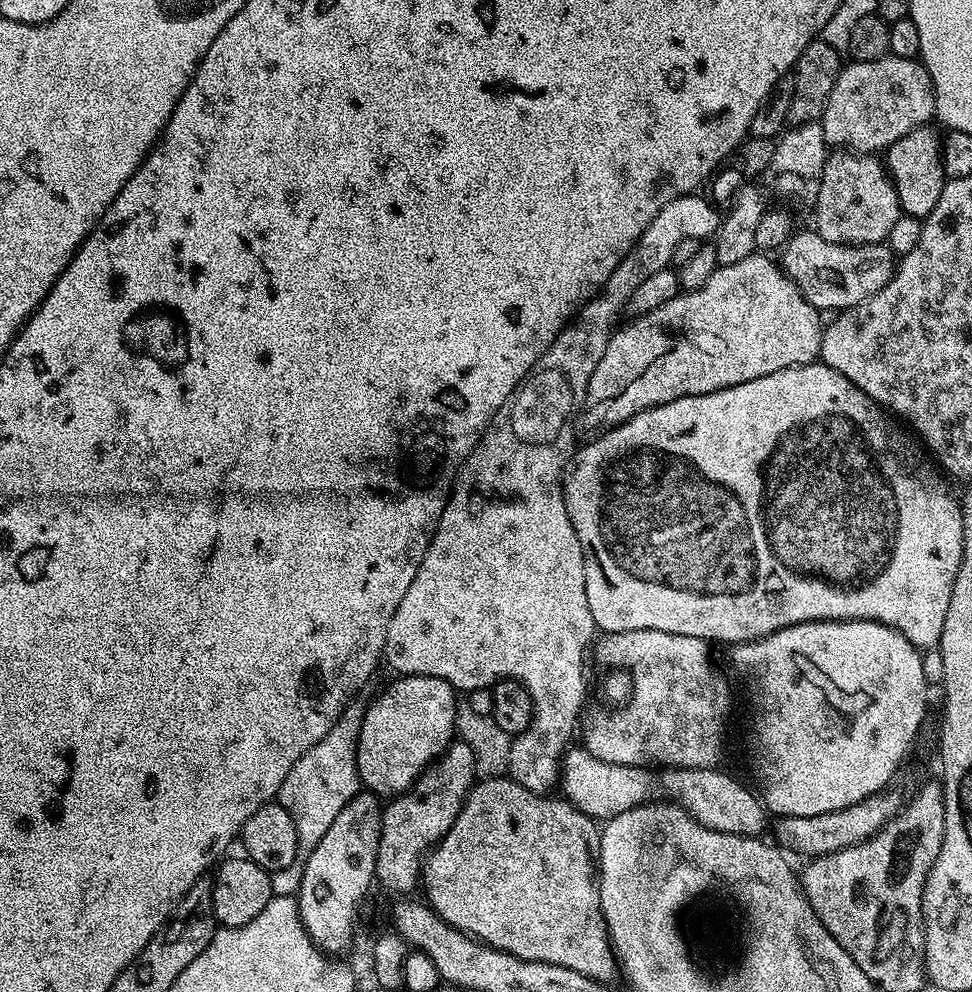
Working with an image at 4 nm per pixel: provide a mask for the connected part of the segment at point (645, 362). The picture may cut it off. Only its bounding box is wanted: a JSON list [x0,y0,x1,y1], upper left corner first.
[576,254,822,434]

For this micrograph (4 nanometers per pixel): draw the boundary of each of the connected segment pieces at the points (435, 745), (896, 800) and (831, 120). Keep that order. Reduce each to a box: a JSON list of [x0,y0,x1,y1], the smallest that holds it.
[[356,676,457,798],[775,791,905,858],[818,54,935,154]]

